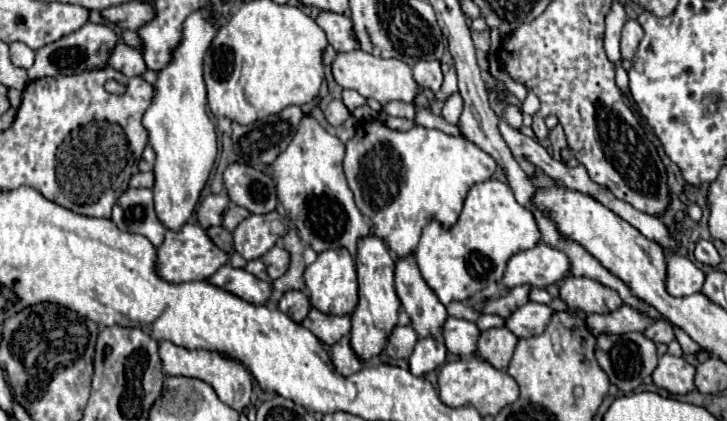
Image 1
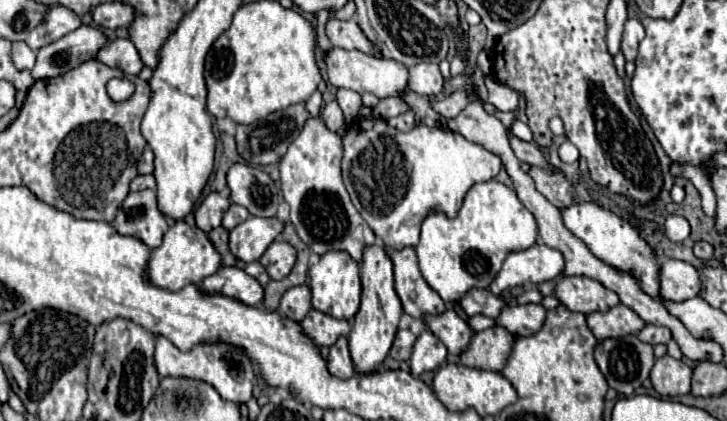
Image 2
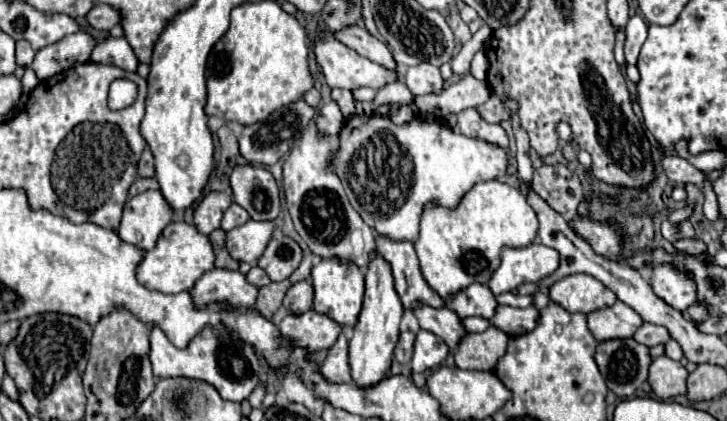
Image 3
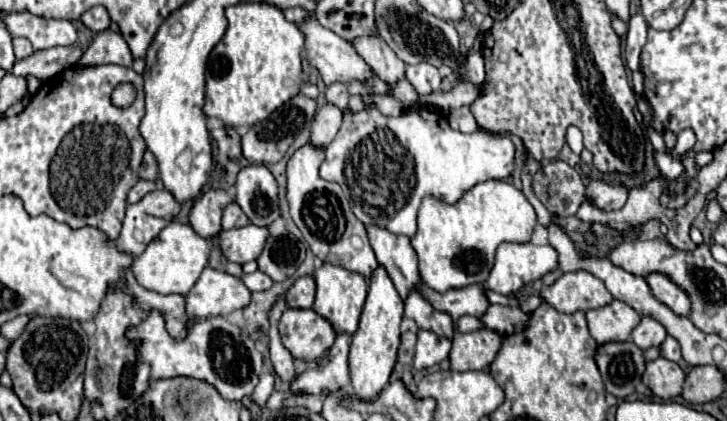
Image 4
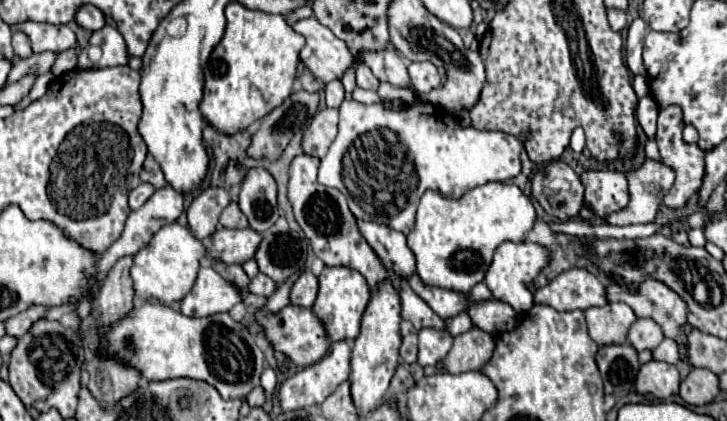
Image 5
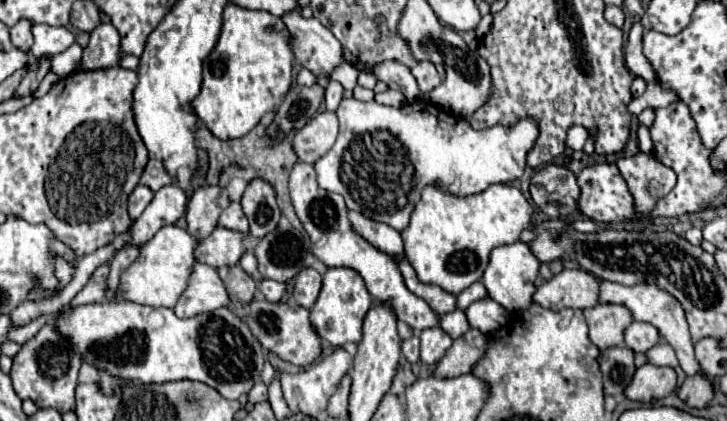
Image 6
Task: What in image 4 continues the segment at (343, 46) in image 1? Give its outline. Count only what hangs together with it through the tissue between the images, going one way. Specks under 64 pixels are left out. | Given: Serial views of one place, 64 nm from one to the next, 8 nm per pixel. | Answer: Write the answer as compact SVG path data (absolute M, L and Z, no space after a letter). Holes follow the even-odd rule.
M380 38L356 40L354 48L380 80L396 84L404 78L406 64L396 56L396 52L392 52L392 48L388 48L388 44L384 44L384 40Z

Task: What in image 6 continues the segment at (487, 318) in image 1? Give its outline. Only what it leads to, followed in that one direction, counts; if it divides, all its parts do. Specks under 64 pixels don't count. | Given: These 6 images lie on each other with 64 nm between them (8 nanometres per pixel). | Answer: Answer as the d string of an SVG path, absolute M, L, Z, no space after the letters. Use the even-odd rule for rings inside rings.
M452 310L452 312L444 314L444 316L440 316L440 328L444 332L448 332L452 338L460 338L464 332L470 330L468 320L466 320L462 310Z

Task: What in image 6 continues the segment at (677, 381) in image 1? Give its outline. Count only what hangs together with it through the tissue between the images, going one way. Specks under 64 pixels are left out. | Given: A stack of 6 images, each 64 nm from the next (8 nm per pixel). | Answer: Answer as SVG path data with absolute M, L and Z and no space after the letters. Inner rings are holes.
M644 364L636 370L632 382L624 390L624 396L634 402L650 402L662 400L676 388L676 372L672 368L656 368L652 364Z

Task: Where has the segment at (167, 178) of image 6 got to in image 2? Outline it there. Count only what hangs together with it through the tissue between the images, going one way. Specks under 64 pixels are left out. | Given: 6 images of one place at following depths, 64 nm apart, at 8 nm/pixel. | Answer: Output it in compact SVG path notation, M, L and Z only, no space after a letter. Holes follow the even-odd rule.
M146 146L142 158L138 160L138 174L152 174L154 172L154 154L152 150Z

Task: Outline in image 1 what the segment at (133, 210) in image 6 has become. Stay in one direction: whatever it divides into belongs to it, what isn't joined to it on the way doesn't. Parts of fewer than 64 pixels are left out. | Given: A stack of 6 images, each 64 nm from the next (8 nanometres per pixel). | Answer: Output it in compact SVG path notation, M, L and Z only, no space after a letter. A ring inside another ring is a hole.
M140 172L140 174L132 176L130 186L132 186L132 188L152 188L152 186L154 186L154 176L152 176L152 172Z

